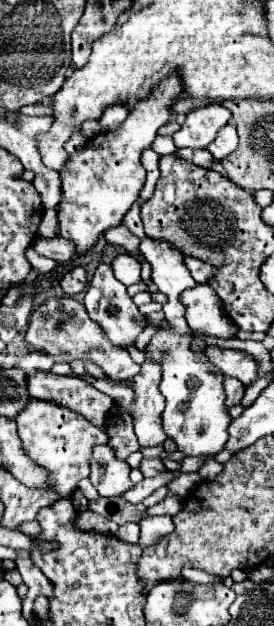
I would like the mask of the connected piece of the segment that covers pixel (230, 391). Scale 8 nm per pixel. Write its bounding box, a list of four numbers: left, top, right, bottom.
[223,376,245,408]

